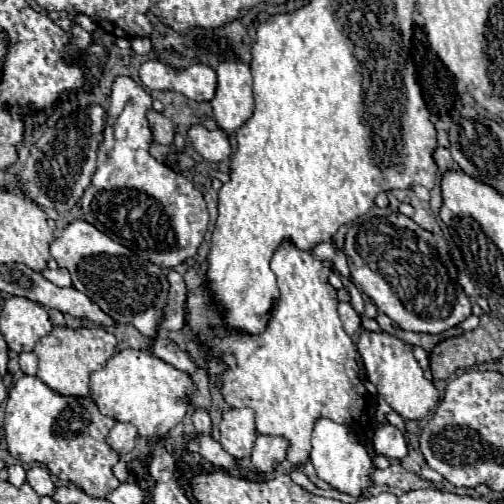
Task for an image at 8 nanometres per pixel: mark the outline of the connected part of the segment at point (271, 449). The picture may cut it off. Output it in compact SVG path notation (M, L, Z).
M257 436L253 452L251 452L251 464L255 466L255 470L263 474L271 474L285 460L287 446L289 442L283 438Z

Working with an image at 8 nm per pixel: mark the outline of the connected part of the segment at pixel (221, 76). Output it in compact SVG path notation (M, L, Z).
M223 62L217 68L217 92L211 100L213 116L217 120L217 126L227 134L235 134L247 120L253 116L253 78L251 70L243 62Z

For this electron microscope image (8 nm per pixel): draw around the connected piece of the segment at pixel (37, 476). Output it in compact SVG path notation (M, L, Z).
M35 466L27 472L27 482L31 484L31 488L39 494L39 496L53 496L55 492L55 484L51 480L51 474L47 468L43 466Z

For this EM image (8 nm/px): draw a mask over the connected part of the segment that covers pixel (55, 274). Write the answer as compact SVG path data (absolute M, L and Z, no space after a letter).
M57 268L57 270L43 270L41 272L49 282L53 282L55 286L71 286L71 278L69 278L69 272L65 268Z

